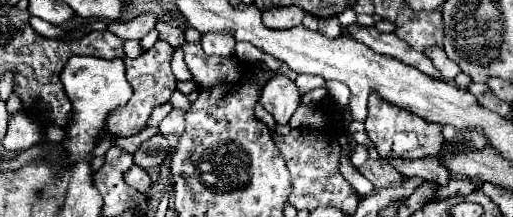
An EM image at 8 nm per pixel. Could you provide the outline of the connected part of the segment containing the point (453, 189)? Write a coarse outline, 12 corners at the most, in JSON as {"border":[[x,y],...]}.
{"border":[[449,179],[429,201],[443,195],[469,195],[475,191],[471,181]]}

